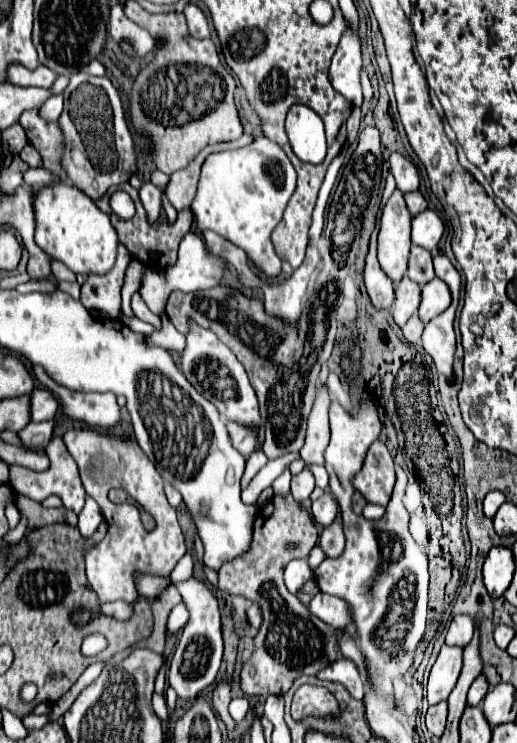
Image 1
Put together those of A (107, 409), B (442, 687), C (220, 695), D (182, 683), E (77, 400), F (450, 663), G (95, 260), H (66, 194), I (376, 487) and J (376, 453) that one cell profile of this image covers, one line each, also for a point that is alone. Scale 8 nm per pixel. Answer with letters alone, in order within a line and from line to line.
A E
B F
C
D
G H
I J

